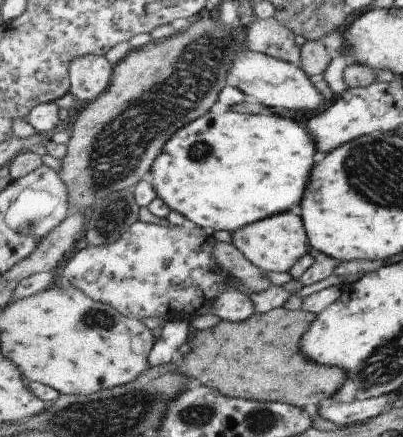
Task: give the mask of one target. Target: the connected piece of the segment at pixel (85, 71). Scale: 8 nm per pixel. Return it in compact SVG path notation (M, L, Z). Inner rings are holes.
M104 55L79 56L70 67L70 92L77 100L93 102L109 89L115 66Z

